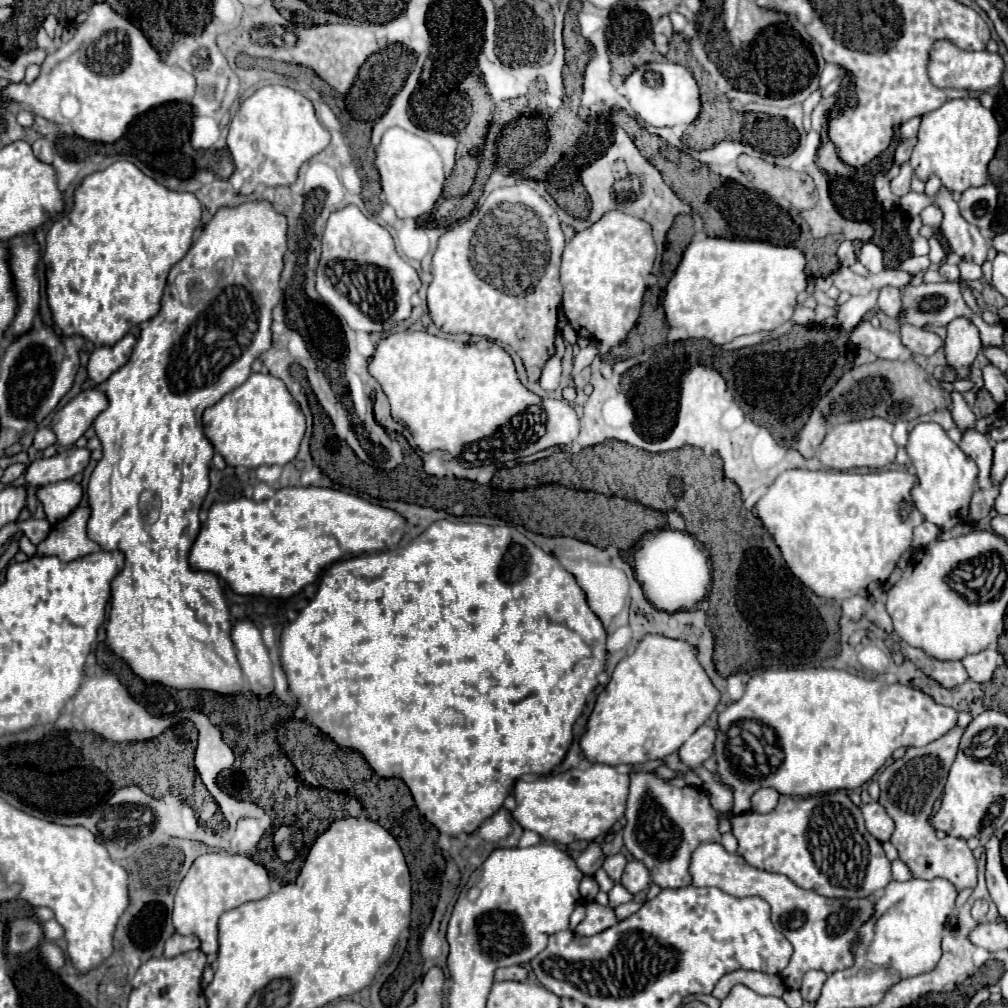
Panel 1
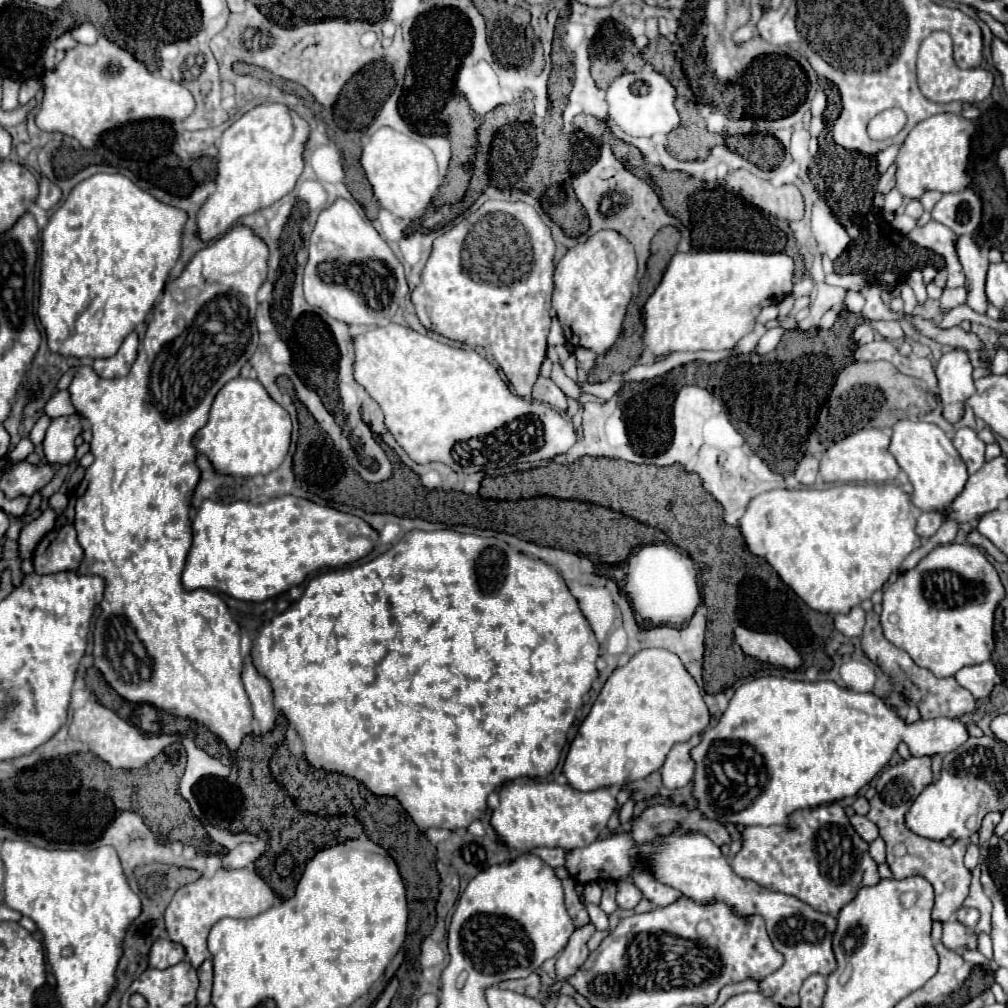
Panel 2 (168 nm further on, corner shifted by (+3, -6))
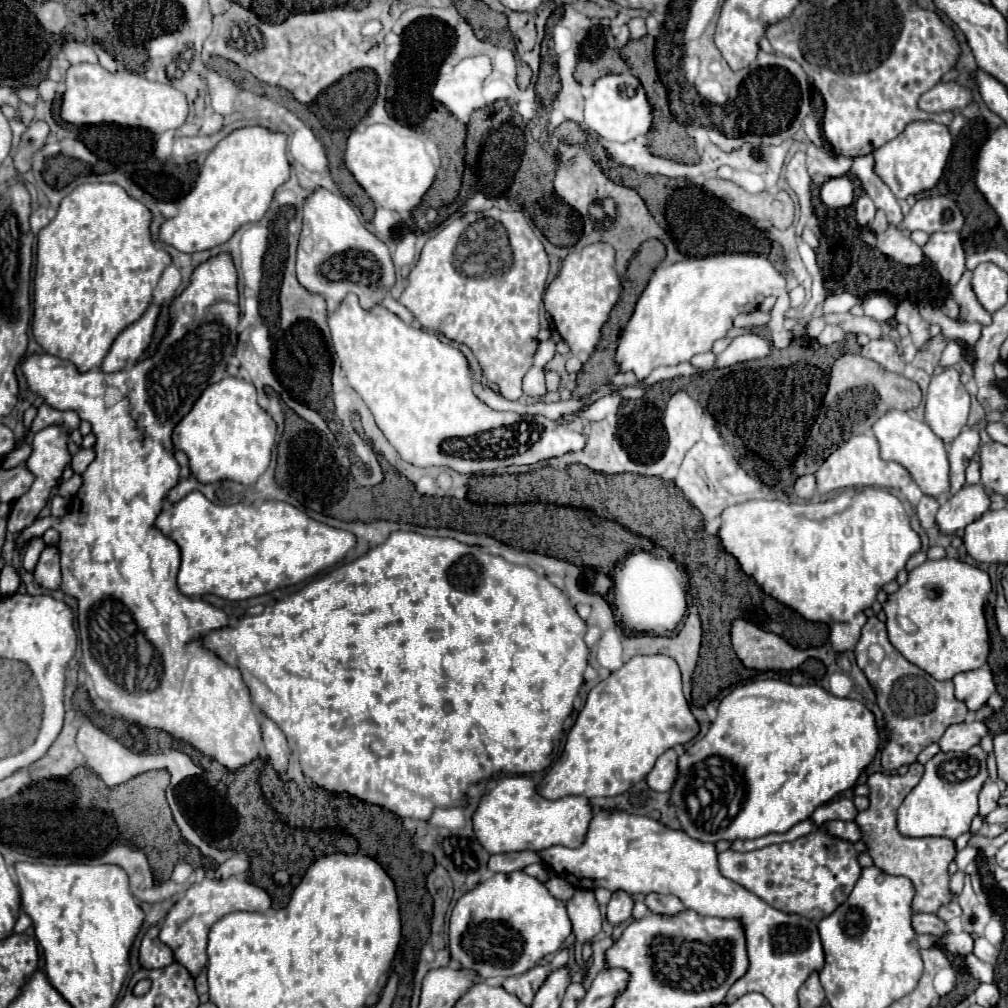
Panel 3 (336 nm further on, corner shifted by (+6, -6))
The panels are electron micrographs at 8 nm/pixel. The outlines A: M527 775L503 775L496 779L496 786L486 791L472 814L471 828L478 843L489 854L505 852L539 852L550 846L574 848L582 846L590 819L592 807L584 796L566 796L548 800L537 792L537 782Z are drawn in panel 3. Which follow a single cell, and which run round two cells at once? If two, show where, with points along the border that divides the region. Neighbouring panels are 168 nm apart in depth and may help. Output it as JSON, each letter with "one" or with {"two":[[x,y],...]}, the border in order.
{"A":"one"}

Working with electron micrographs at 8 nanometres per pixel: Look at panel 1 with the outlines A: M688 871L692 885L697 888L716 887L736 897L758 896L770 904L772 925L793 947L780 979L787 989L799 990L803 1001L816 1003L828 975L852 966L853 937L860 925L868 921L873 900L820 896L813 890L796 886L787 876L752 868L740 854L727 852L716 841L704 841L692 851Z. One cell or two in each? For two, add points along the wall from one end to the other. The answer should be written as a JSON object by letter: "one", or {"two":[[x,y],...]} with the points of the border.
{"A":{"two":[[827,976],[821,969],[810,969],[800,980],[799,989]]}}

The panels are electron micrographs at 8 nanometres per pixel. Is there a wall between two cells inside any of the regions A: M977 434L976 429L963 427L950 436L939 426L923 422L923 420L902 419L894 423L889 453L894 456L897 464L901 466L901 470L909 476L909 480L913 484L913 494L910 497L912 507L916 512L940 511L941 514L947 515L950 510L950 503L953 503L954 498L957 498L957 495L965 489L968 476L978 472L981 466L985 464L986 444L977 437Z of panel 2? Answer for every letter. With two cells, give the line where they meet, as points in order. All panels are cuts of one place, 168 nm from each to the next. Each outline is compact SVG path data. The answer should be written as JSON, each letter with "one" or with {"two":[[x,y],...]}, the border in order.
{"A":{"two":[[951,436],[952,445],[966,465],[969,474]]}}

